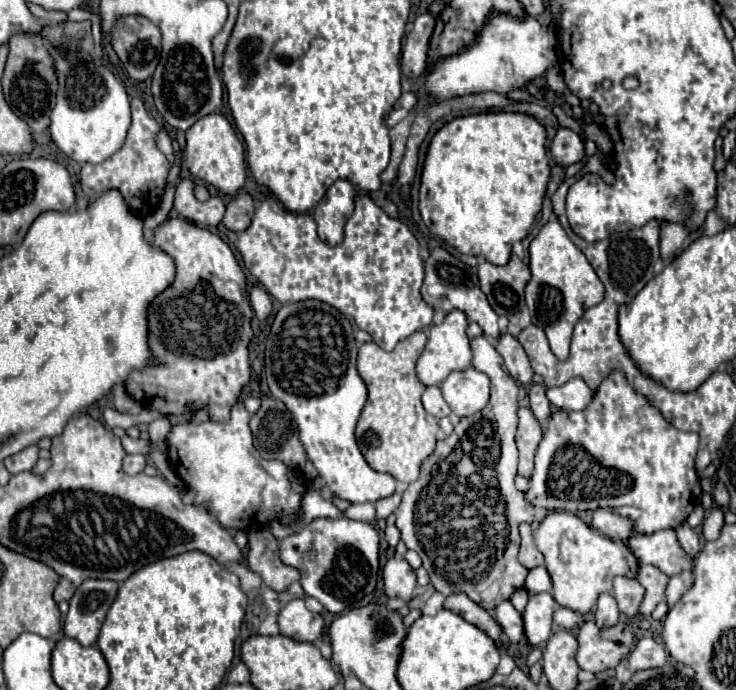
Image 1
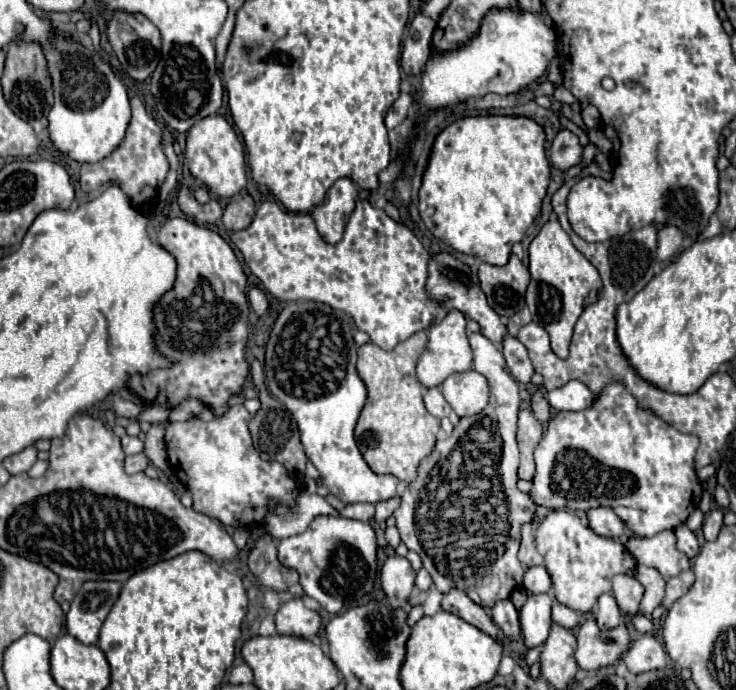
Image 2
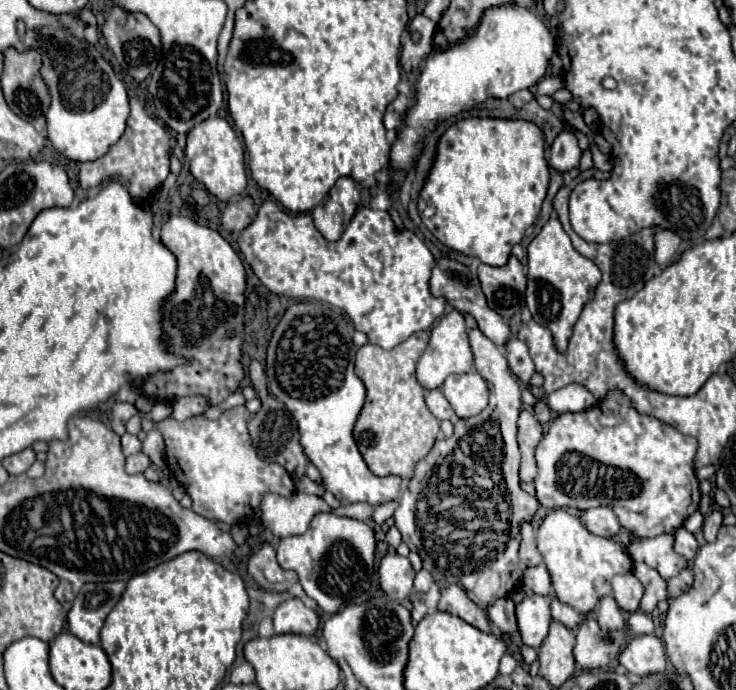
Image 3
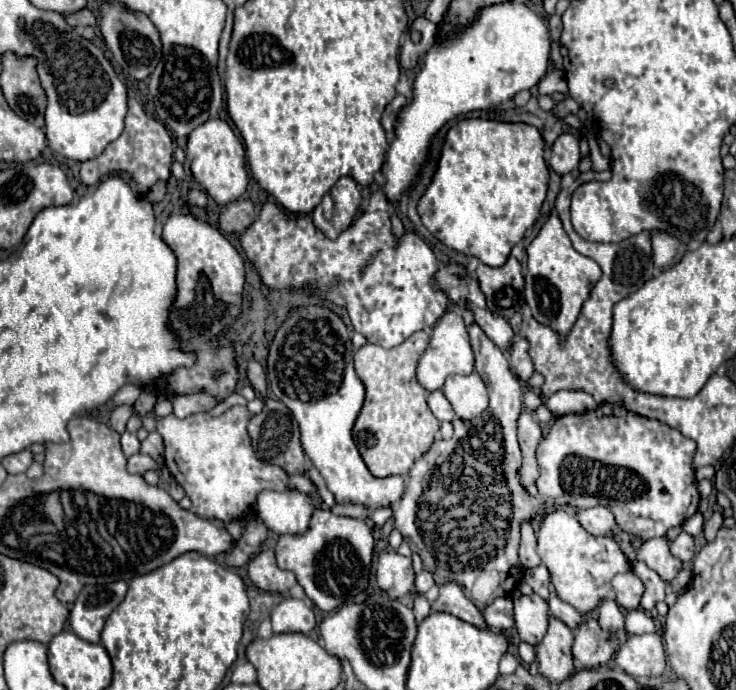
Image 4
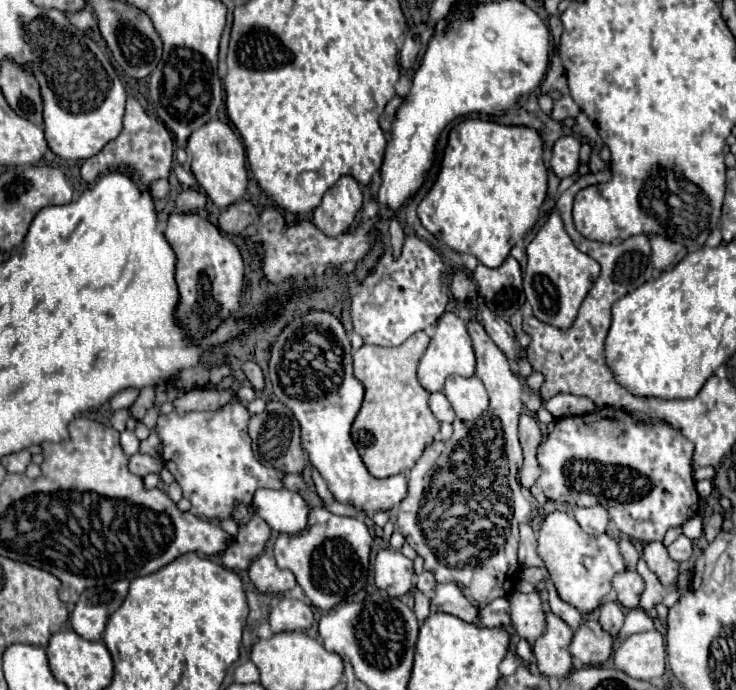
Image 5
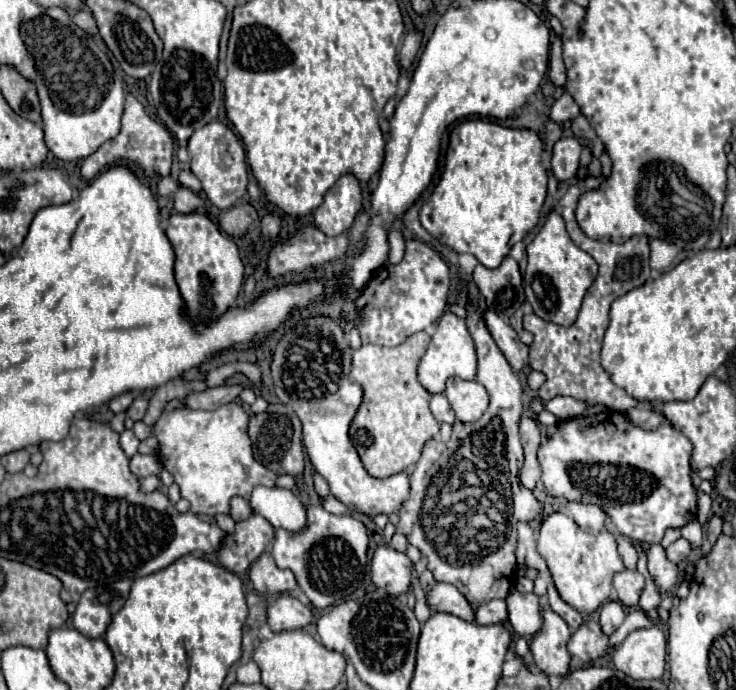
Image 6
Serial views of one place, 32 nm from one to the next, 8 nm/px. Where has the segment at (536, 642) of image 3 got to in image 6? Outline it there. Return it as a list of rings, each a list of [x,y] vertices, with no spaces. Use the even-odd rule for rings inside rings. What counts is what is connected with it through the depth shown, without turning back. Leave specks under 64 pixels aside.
[[[512,586],[506,596],[506,610],[516,634],[532,638],[532,632],[540,628],[540,602],[536,594],[522,594]]]

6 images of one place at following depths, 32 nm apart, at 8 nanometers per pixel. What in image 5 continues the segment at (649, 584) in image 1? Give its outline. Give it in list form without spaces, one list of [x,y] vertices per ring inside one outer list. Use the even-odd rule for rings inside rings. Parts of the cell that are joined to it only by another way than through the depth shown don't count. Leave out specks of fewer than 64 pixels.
[[[640,558],[638,560],[638,574],[644,578],[644,582],[646,582],[646,588],[644,588],[644,592],[642,592],[642,598],[640,598],[640,608],[642,610],[650,610],[650,608],[654,608],[658,602],[662,602],[662,598],[664,598],[664,586],[658,582],[658,578],[656,578],[656,574],[652,574],[650,570],[648,570],[648,566],[646,566],[646,562]]]

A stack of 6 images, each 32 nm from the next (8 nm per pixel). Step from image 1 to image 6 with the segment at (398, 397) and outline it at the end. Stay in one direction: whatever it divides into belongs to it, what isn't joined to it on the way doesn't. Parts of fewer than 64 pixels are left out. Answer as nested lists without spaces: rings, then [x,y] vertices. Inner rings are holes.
[[[426,332],[412,334],[406,342],[394,348],[378,344],[362,344],[352,354],[350,380],[360,384],[364,400],[350,424],[350,440],[374,478],[388,478],[414,466],[420,458],[424,442],[440,430],[440,422],[428,408],[430,392],[418,382],[416,368],[430,344]]]

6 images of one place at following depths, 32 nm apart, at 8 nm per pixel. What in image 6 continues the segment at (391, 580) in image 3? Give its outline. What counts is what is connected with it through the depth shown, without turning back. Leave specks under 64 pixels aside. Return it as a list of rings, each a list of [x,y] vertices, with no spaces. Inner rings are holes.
[[[378,546],[372,556],[372,582],[392,596],[400,596],[410,588],[412,562],[404,552],[390,546]]]

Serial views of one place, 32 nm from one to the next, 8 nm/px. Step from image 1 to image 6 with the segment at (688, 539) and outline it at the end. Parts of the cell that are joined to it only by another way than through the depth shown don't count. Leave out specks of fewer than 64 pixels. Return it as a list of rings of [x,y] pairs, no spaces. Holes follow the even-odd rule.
[[[678,538],[676,542],[672,542],[672,544],[666,548],[666,558],[668,558],[670,562],[674,562],[674,564],[680,564],[680,562],[688,560],[690,552],[692,552],[692,550],[688,548],[688,542],[686,542],[684,538]]]

